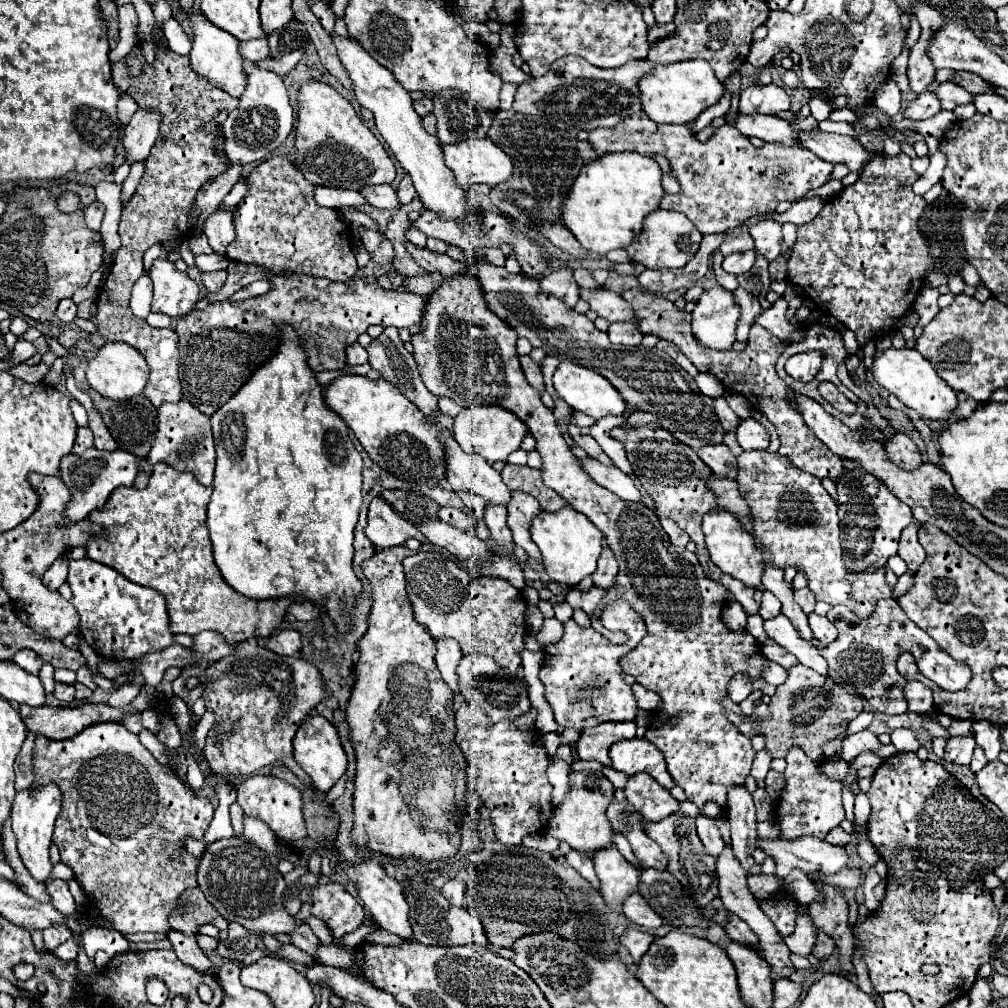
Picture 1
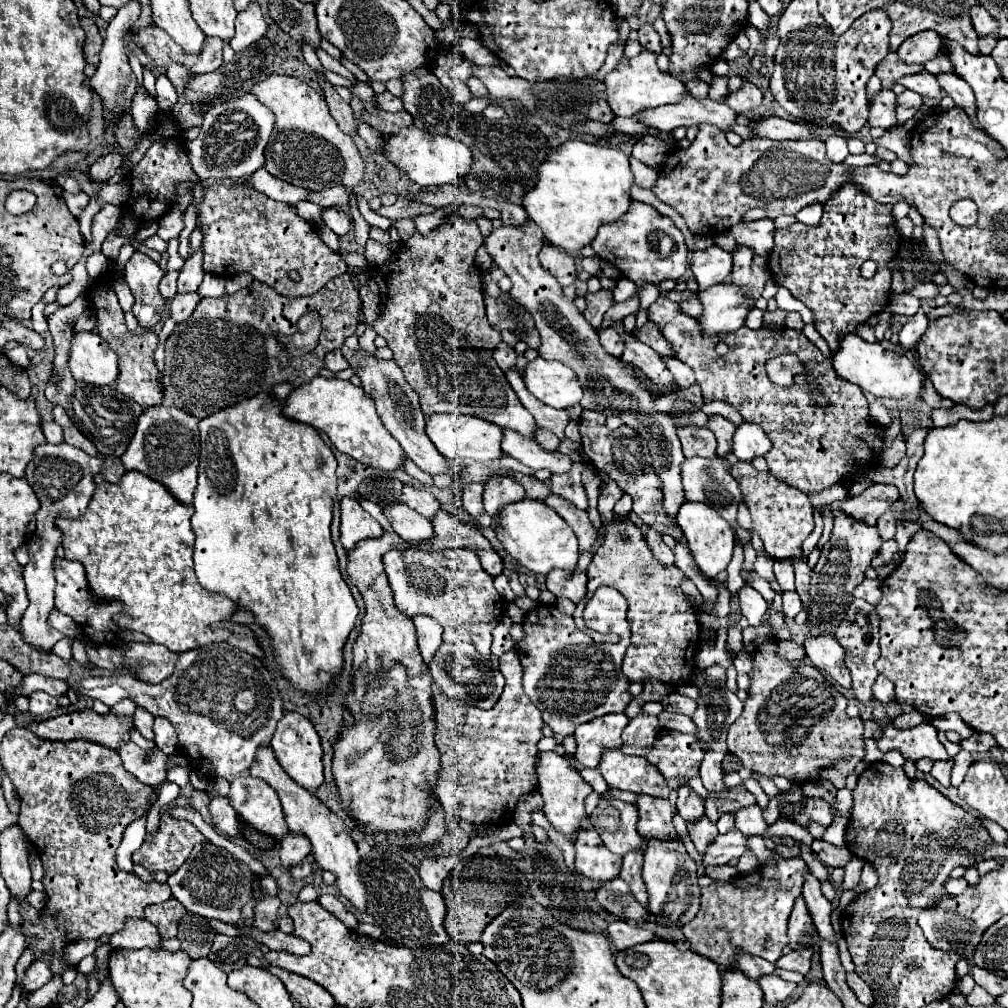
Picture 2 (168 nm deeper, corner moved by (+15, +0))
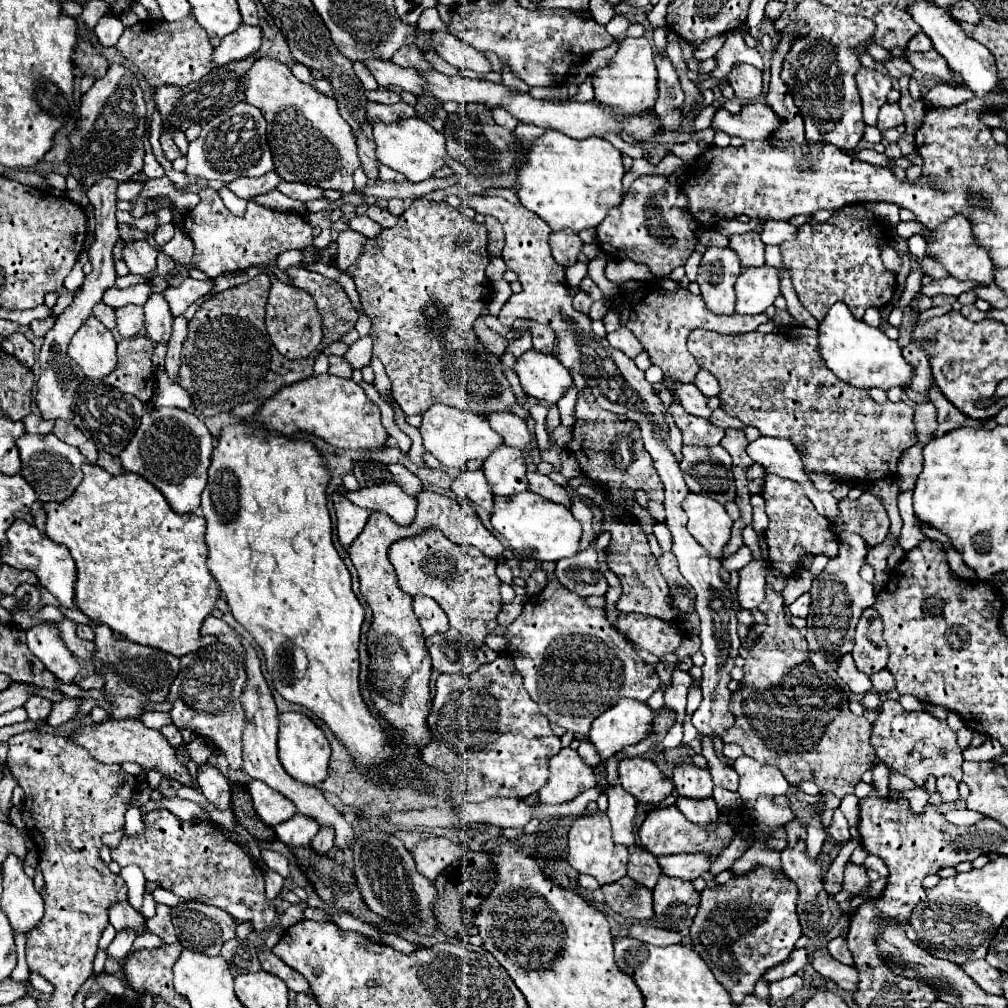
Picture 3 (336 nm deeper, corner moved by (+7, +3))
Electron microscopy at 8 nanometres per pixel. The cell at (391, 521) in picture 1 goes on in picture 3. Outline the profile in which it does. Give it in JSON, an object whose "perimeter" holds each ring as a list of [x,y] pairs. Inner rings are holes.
{"perimeter":[[[343,493],[333,495],[333,507],[337,513],[337,535],[343,547],[349,547],[353,539],[363,531],[369,519],[369,509],[353,505]]]}

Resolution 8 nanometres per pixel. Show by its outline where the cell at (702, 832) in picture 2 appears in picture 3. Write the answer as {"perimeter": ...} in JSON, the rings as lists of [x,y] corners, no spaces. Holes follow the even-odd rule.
{"perimeter":[[[679,797],[677,807],[691,823],[695,823],[697,827],[703,827],[703,829],[717,825],[717,821],[721,817],[721,811],[713,797],[709,797],[705,801],[689,801],[687,797]]]}

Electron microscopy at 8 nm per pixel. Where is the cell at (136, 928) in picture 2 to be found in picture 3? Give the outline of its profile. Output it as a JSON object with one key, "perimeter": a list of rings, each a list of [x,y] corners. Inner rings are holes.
{"perimeter":[[[129,903],[113,905],[109,909],[109,921],[117,931],[133,931],[135,935],[143,935],[147,931],[147,919]]]}

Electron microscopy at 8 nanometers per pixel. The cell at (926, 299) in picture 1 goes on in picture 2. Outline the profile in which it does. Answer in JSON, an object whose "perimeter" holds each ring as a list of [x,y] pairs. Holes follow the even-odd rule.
{"perimeter":[[[919,310],[915,316],[911,316],[909,320],[907,320],[907,324],[903,326],[903,330],[899,332],[899,346],[903,348],[903,350],[913,350],[915,346],[917,346],[917,342],[919,342],[919,338],[925,334],[925,330],[927,330],[927,316],[925,316],[925,312],[923,310]]]}

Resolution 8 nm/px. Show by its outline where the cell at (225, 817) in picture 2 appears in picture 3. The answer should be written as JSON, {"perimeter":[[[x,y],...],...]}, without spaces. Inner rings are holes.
{"perimeter":[[[211,765],[199,767],[197,775],[199,775],[199,785],[201,785],[207,801],[211,801],[221,811],[229,809],[231,807],[231,785],[229,785],[229,781]]]}

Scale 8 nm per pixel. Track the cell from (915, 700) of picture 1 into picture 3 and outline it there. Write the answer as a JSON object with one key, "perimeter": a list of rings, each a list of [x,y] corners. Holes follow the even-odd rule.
{"perimeter":[[[883,669],[881,673],[875,673],[871,677],[871,681],[873,681],[873,689],[881,695],[887,695],[895,689],[895,677],[893,677],[893,673],[889,673],[889,669]]]}

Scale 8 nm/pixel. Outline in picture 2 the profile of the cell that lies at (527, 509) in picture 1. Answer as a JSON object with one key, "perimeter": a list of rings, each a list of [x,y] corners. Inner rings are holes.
{"perimeter":[[[493,474],[485,482],[483,504],[485,504],[485,510],[493,516],[493,520],[497,520],[499,510],[503,506],[519,502],[523,498],[525,498],[523,486],[509,474]]]}

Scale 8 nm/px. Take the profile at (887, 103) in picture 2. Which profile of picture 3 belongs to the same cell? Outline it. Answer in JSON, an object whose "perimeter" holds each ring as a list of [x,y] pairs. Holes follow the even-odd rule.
{"perimeter":[[[861,69],[857,73],[857,87],[861,89],[861,101],[863,101],[863,117],[867,125],[877,125],[877,115],[881,105],[885,105],[889,91],[893,89],[891,77],[883,75],[881,71]]]}

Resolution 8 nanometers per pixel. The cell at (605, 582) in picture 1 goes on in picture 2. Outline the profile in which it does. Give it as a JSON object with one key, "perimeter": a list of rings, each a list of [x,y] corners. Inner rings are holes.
{"perimeter":[[[549,494],[543,502],[545,502],[549,508],[553,508],[553,510],[575,530],[575,534],[577,534],[577,538],[579,538],[579,552],[581,552],[581,554],[587,552],[587,550],[595,544],[595,540],[597,540],[597,530],[593,528],[587,512],[575,508],[571,502],[567,502],[565,498],[561,498],[561,496],[557,496],[557,494]]]}

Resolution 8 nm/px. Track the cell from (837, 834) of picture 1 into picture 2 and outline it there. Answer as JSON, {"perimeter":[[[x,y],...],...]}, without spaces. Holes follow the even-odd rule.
{"perimeter":[[[815,840],[811,844],[813,852],[819,856],[819,860],[825,864],[825,866],[831,866],[831,868],[845,868],[847,862],[853,858],[853,854],[847,850],[847,848],[837,848],[833,844],[827,844],[823,840]]]}

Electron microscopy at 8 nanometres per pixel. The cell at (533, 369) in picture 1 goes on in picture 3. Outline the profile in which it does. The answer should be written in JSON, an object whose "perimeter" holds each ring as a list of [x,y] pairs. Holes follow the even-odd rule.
{"perimeter":[[[483,315],[475,321],[475,333],[477,333],[477,337],[481,337],[483,339],[483,343],[485,343],[485,347],[491,351],[491,353],[495,353],[497,357],[501,357],[503,353],[505,353],[505,349],[507,349],[507,339],[505,337],[501,337],[499,333],[495,333],[495,331],[491,331],[487,325],[485,325],[485,321],[483,321]]]}

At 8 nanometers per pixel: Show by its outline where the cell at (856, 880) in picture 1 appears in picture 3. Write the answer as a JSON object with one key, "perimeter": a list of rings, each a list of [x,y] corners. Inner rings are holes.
{"perimeter":[[[757,865],[751,873],[737,875],[733,879],[729,879],[727,883],[717,885],[715,889],[703,889],[701,905],[699,905],[699,911],[691,925],[691,941],[695,945],[693,951],[699,953],[701,959],[711,967],[715,979],[729,991],[735,1005],[739,1005],[743,1001],[745,993],[753,993],[757,979],[767,969],[781,963],[795,949],[795,943],[801,937],[801,925],[797,919],[795,903],[797,903],[797,885],[793,879],[789,879],[783,873],[783,867],[779,871],[775,871],[771,867]],[[715,925],[719,925],[717,931],[721,933],[721,939],[723,939],[721,943],[715,941]]]}

